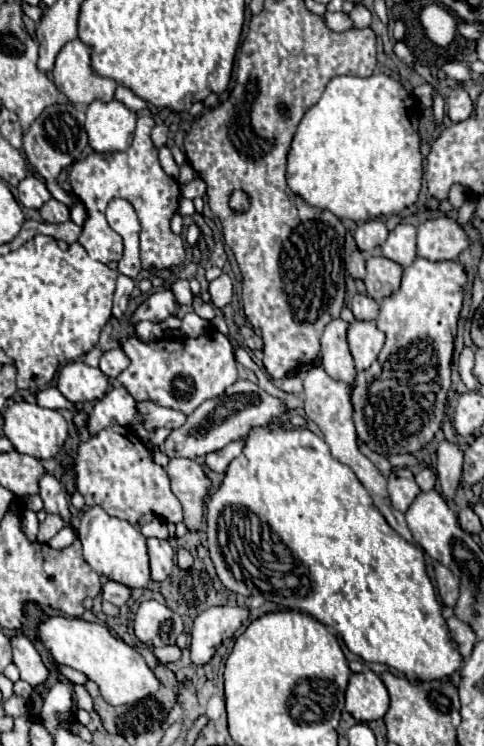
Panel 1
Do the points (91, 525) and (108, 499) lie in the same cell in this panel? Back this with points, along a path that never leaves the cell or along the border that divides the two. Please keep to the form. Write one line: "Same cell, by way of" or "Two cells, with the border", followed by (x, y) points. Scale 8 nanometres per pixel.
Two cells, with the border (87, 507), (102, 507), (110, 516), (115, 516), (116, 518), (127, 520), (128, 522), (130, 522), (130, 524), (138, 526)

